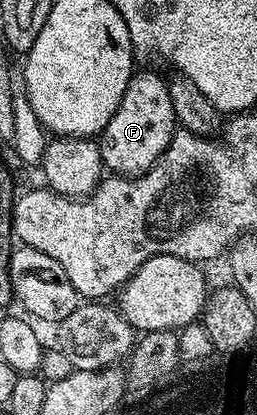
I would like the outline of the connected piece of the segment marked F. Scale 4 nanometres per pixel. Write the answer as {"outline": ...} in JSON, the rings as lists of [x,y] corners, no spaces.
{"outline":[[[150,70],[135,73],[124,100],[120,100],[120,108],[116,108],[116,116],[108,120],[97,139],[103,167],[118,176],[141,176],[168,148],[175,133],[176,119],[167,79]]]}

